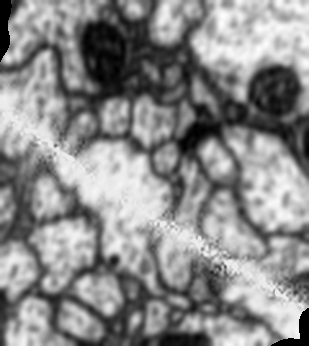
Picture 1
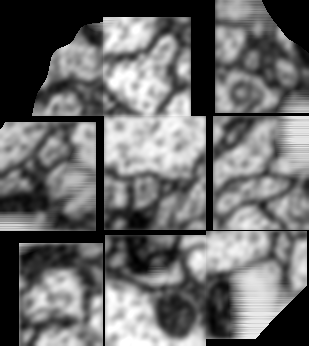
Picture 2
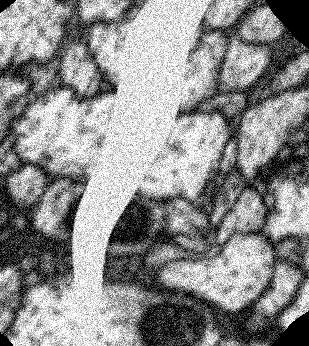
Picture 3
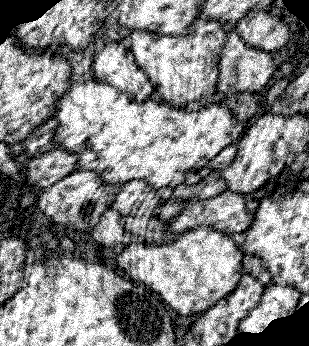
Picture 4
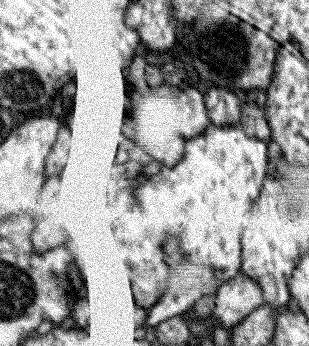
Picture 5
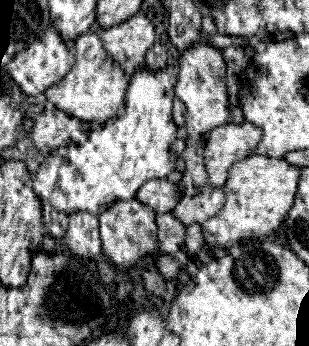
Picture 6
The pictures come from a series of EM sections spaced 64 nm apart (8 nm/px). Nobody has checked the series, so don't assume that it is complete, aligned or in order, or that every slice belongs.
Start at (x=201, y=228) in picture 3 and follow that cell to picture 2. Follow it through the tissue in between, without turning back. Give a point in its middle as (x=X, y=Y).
(x=146, y=190)

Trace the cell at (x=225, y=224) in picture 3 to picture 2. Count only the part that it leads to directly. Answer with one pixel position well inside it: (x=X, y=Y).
(x=262, y=188)

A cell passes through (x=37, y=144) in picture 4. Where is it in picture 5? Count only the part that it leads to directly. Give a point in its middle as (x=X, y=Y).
(x=252, y=118)

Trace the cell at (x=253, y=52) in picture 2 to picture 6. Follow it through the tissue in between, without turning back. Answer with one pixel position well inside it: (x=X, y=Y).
(x=155, y=58)

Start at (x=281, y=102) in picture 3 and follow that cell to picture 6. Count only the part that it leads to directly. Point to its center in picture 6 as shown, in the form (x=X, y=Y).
(x=199, y=83)

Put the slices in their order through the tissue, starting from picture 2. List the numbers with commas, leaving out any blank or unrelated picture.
2, 5, 1, 6, 4, 3

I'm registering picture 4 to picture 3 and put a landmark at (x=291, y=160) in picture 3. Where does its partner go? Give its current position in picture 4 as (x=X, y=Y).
(x=290, y=182)

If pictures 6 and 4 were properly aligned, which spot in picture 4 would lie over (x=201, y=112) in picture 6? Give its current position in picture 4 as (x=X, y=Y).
(x=239, y=173)

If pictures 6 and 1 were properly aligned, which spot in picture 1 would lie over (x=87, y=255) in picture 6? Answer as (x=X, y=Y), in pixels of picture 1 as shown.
(x=118, y=91)

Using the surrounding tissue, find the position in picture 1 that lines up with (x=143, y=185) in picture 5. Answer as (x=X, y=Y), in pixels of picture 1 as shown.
(x=173, y=192)

